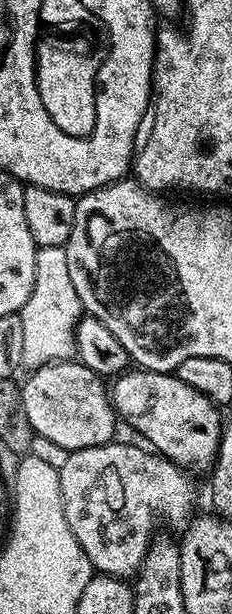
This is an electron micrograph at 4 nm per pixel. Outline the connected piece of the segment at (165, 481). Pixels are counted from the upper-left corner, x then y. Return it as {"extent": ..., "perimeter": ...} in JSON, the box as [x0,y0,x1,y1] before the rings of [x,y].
{"extent":[58,443,195,579],"perimeter":[[[118,443],[72,449],[64,456],[67,458],[64,459],[63,465],[58,466],[61,499],[69,531],[73,531],[77,543],[81,543],[81,551],[85,551],[92,570],[104,577],[131,579],[138,574],[145,559],[145,551],[153,540],[151,532],[155,529],[155,500],[158,497],[163,501],[171,500],[171,505],[179,517],[187,519],[193,513],[191,504],[195,501],[195,489],[186,477],[188,474],[166,457],[152,455],[146,448],[143,449]]]}

